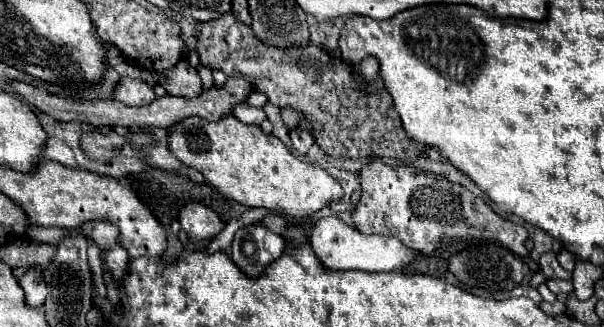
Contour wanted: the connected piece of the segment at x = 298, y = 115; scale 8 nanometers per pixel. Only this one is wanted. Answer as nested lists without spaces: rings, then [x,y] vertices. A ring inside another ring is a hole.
[[[281,108],[281,118],[283,118],[285,128],[291,132],[291,130],[299,128],[299,124],[305,120],[305,114],[295,108]]]

